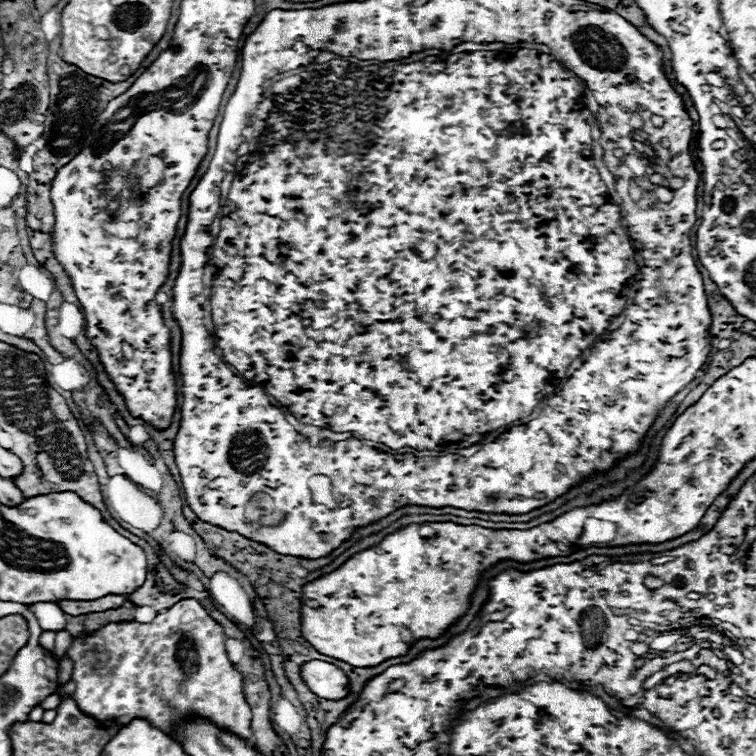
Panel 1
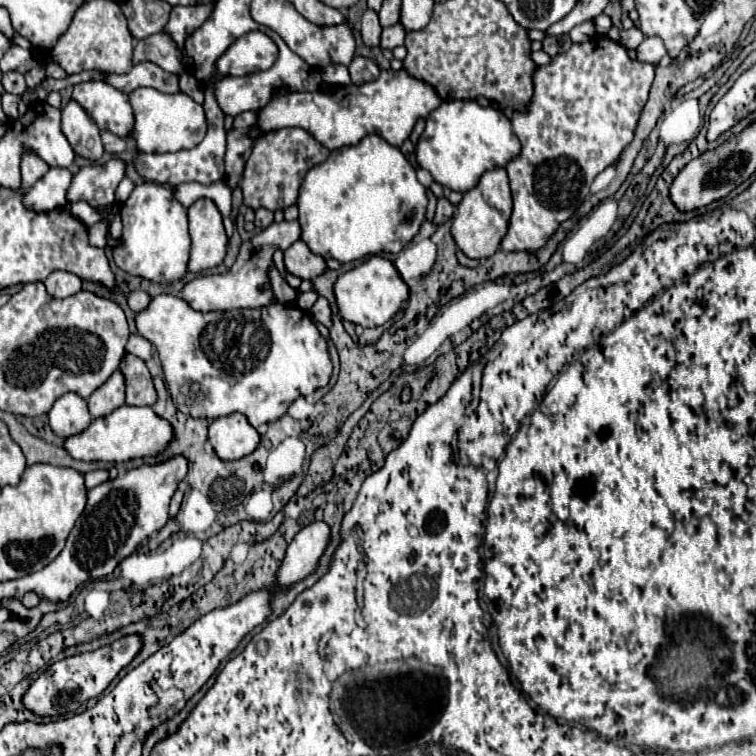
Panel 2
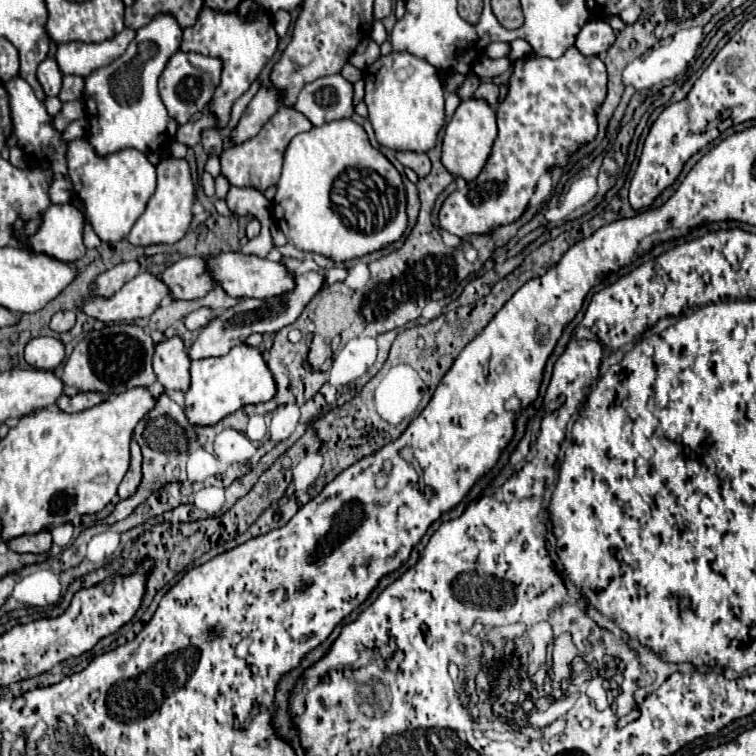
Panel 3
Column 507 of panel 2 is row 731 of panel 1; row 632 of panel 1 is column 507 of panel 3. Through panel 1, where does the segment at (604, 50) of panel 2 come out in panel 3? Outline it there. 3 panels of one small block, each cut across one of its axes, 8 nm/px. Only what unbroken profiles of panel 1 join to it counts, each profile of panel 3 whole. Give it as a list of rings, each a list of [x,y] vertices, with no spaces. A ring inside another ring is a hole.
[[[568,48],[564,56],[556,60],[548,60],[542,56],[526,56],[514,62],[508,94],[504,100],[496,106],[496,118],[498,118],[498,138],[494,142],[494,150],[480,172],[480,176],[464,190],[452,192],[438,218],[440,226],[456,234],[460,238],[466,238],[468,234],[486,234],[498,226],[506,226],[522,216],[526,210],[532,192],[538,184],[538,178],[548,172],[554,166],[566,166],[570,156],[584,144],[592,142],[598,134],[598,120],[596,120],[596,108],[602,106],[606,98],[606,84],[608,84],[608,72],[606,64],[600,56],[584,56],[578,48]]]

